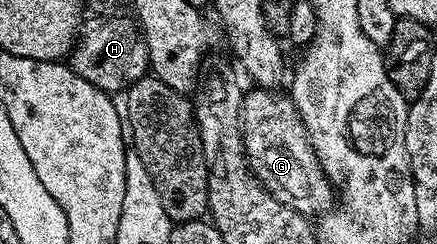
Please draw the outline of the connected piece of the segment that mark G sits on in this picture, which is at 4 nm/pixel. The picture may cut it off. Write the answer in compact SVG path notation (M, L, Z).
M250 89L244 91L244 100L240 106L240 130L244 132L244 152L248 155L248 166L256 180L271 193L279 203L285 203L305 217L319 217L334 207L334 188L320 168L318 157L312 148L310 137L306 133L304 123L296 106L287 94L276 95L272 89Z

